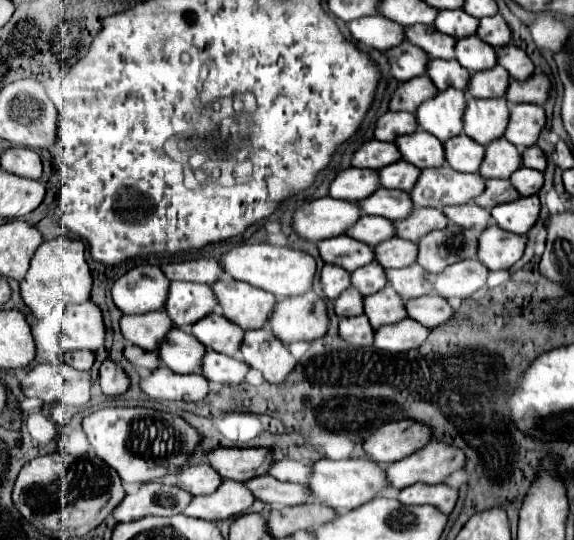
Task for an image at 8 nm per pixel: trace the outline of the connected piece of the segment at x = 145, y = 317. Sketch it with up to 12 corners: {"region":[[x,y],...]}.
{"region":[[165,310],[123,316],[125,340],[147,350],[159,348],[173,328]]}

